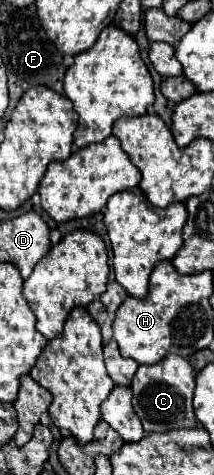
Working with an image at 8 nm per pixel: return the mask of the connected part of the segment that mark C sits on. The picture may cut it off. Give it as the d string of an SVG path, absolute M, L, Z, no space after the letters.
M171 353L165 361L157 365L139 365L133 381L133 409L139 415L143 429L147 433L165 433L169 429L195 427L197 419L193 413L193 389L195 389L195 371L185 357Z

